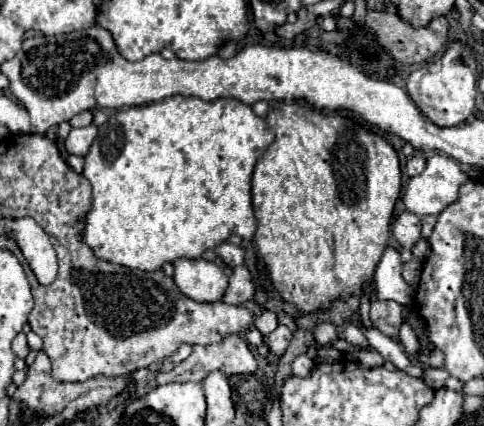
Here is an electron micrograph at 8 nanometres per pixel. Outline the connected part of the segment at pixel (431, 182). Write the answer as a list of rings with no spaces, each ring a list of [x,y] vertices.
[[[434,155],[426,161],[426,169],[410,179],[402,201],[414,215],[438,215],[458,199],[462,181],[468,181],[468,175],[452,157]]]

